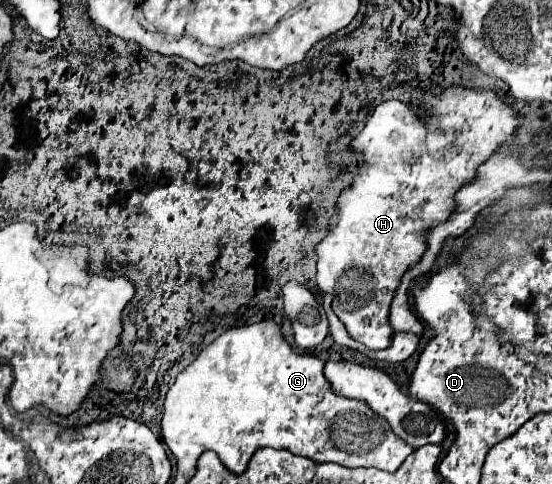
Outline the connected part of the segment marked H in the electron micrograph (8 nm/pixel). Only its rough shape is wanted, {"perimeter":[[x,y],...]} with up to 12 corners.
{"perimeter":[[495,93],[375,107],[317,245],[349,337],[385,349],[423,229],[517,127]]}

